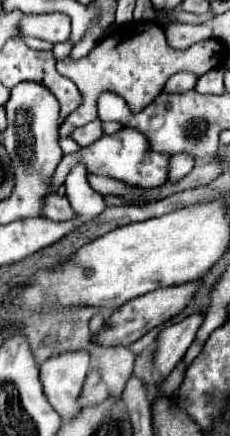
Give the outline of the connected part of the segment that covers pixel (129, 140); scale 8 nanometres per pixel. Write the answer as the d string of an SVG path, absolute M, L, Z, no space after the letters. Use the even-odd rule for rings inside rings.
M122 128L116 134L104 134L100 140L96 140L94 144L72 152L72 154L64 154L56 174L54 174L54 190L58 190L60 184L64 184L64 178L68 176L68 172L76 166L76 164L84 164L88 168L88 172L92 174L100 174L100 176L108 176L114 180L120 180L128 186L136 186L136 188L156 188L160 184L166 182L166 172L168 172L168 156L166 154L158 154L152 152L148 148L148 140L136 132L134 128Z

